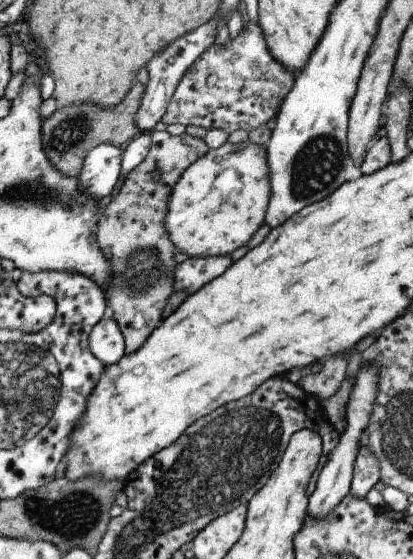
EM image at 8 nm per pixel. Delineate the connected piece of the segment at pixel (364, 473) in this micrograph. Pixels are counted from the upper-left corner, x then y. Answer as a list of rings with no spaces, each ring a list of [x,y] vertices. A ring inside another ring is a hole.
[[[359,446],[354,461],[349,494],[363,498],[379,479],[380,467],[375,454],[367,446]]]

